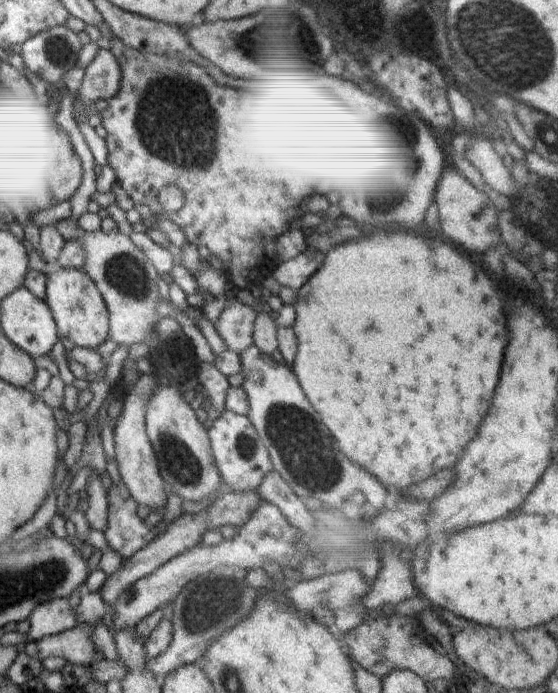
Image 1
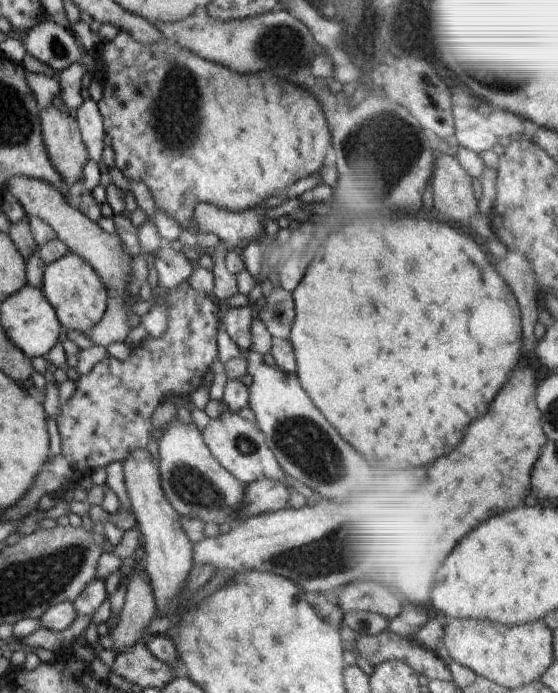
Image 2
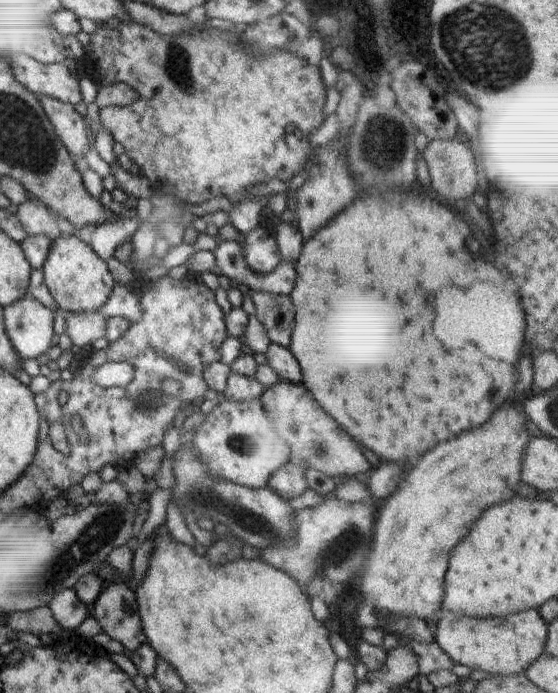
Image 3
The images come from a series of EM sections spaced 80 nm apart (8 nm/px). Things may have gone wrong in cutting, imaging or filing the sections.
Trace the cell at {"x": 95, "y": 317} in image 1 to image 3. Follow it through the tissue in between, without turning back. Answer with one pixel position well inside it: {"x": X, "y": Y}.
{"x": 80, "y": 282}

